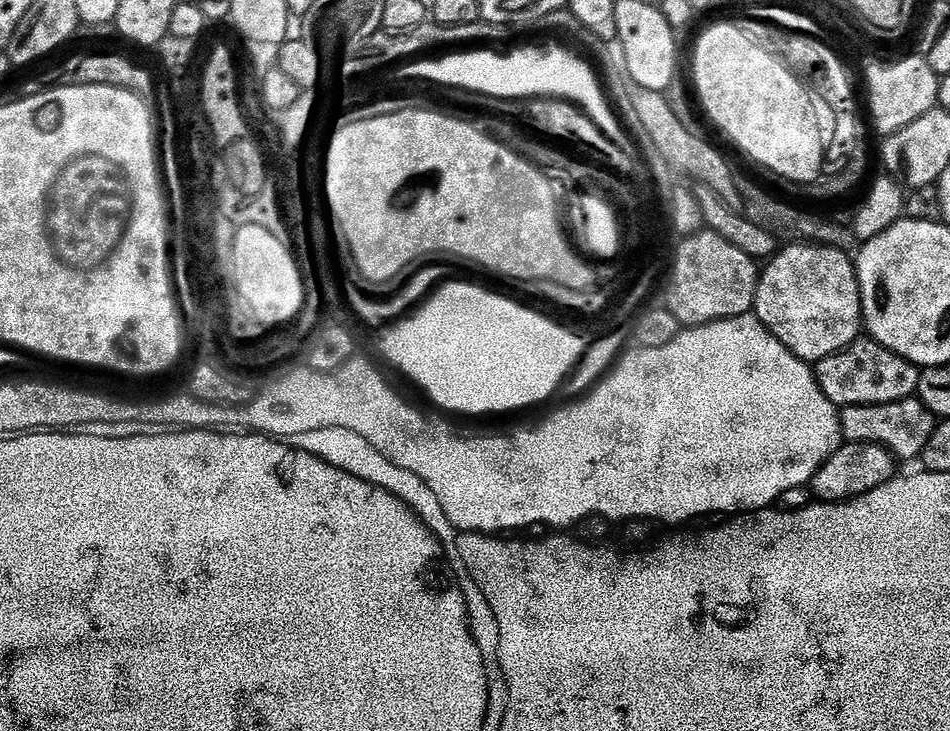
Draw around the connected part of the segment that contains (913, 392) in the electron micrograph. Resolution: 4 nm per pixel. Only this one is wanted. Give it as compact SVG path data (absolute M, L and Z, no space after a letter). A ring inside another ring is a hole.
M861 338L838 355L821 360L815 365L814 371L826 398L830 398L830 402L841 410L908 402L917 395L920 387L921 369L898 354L886 350L871 338Z

